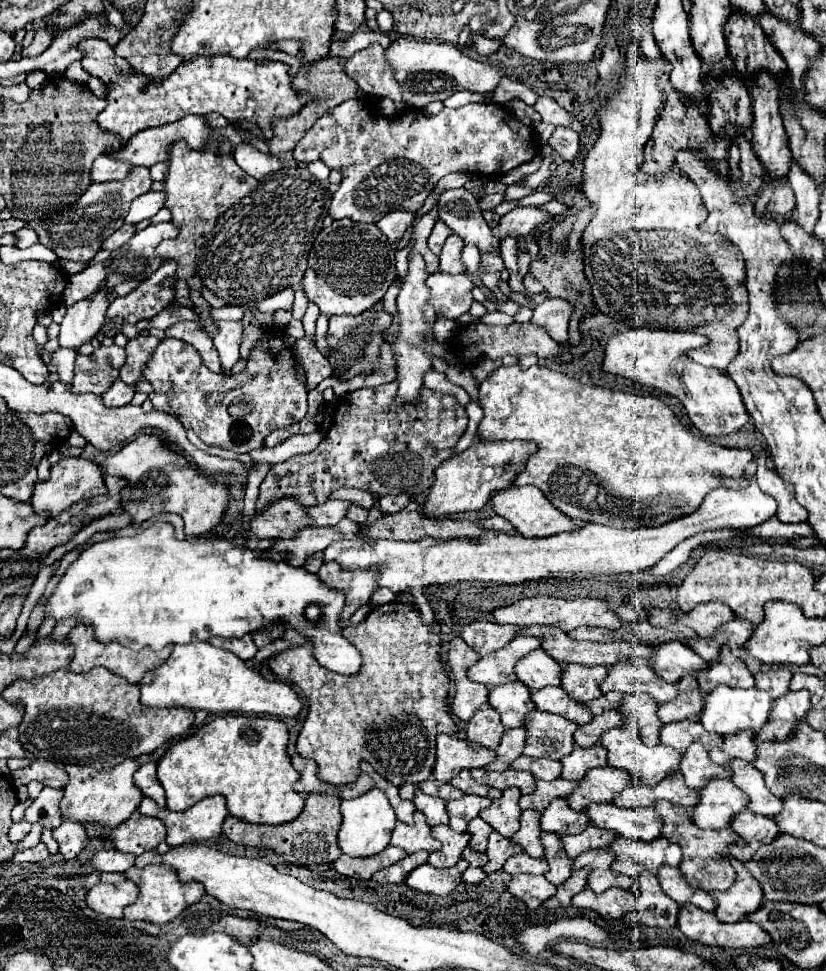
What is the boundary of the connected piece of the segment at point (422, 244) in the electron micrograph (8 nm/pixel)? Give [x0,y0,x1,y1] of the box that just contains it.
[409,208,439,274]

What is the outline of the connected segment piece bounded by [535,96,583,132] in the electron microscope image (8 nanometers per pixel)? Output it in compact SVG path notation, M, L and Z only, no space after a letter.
M541 96L535 104L535 110L541 114L543 122L549 122L549 124L555 124L555 126L567 126L575 132L581 132L581 122L577 118L573 118L565 108L561 108L553 98L547 98L547 96Z

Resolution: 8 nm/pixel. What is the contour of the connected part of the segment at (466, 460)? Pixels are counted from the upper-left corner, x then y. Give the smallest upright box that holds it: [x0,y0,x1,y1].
[425,440,537,516]

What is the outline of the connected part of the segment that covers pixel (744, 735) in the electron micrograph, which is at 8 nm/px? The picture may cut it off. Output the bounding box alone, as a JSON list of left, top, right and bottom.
[711,730,755,762]

